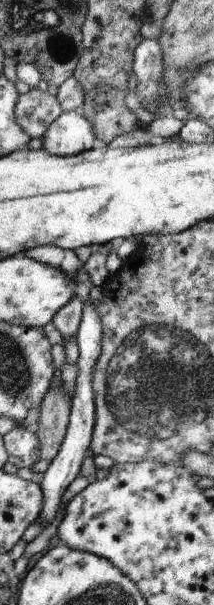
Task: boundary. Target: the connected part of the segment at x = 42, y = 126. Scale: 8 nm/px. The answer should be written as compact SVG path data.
M39 88L21 94L16 109L18 125L22 126L32 139L42 138L48 126L56 121L62 112L58 98Z

